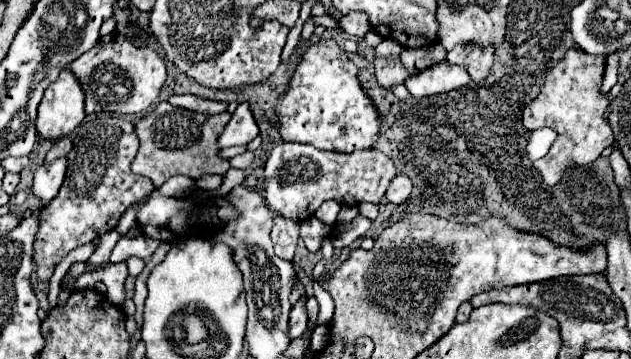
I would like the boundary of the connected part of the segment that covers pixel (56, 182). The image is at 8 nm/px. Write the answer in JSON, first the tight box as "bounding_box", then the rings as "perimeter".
{"bounding_box":[32,157,68,207],"perimeter":[[[60,157],[52,163],[42,163],[34,175],[34,185],[32,185],[32,193],[36,197],[36,203],[42,207],[42,205],[48,205],[58,189],[62,187],[62,181],[64,181],[64,175],[66,175],[66,167],[68,167],[68,159],[66,157]]]}

